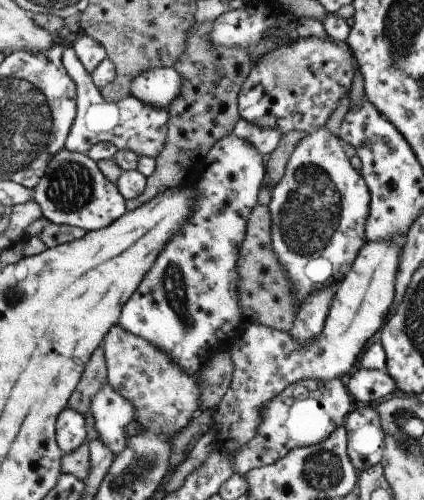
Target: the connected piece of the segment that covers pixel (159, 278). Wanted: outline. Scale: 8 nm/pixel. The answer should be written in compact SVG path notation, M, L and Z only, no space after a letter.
M233 134L227 135L225 138L219 140L219 142L216 142L213 148L203 157L203 162L201 162L199 166L202 171L201 176L197 178L197 182L194 184L196 197L194 198L190 215L177 229L177 232L174 232L174 235L168 240L168 243L161 249L153 266L147 271L145 278L139 283L133 296L124 304L118 320L118 324L125 330L142 336L151 344L157 345L160 351L165 351L175 364L178 364L191 376L203 368L209 358L219 352L219 348L229 348L233 340L237 339L244 330L241 305L238 299L238 279L240 278L238 275L238 256L246 235L248 216L250 215L250 210L258 204L258 193L261 191L261 182L263 182L266 172L265 159L260 155L260 152L256 148L251 147L250 143L245 139L237 138Z

